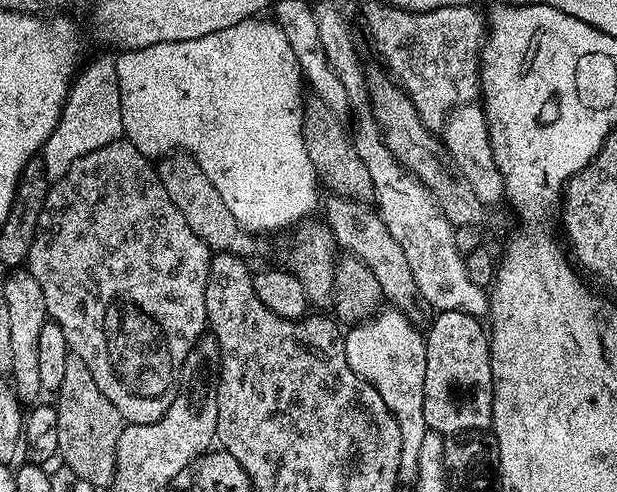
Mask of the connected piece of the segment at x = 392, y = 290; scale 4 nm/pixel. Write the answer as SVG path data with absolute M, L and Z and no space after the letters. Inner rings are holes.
M330 195L325 206L325 223L330 229L336 241L336 245L341 249L344 244L349 245L349 252L361 258L365 262L369 270L372 271L377 282L380 283L383 297L392 307L398 308L405 313L412 313L413 298L415 299L416 282L411 271L411 267L406 259L406 255L400 245L394 241L393 234L389 233L389 228L385 226L385 222L380 218L378 211L364 201L345 199L341 196Z

